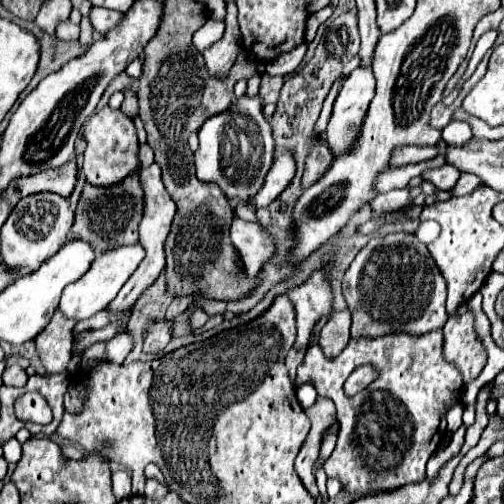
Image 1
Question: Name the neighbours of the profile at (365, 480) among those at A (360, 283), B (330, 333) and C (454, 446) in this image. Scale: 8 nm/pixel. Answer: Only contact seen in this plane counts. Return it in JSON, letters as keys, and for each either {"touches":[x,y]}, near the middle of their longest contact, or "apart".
{"A":{"touches":[396,333]},"B":{"touches":[335,356]},"C":{"touches":[429,458]}}

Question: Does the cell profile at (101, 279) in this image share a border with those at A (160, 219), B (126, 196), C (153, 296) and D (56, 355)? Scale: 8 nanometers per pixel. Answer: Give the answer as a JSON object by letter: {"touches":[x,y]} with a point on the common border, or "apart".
{"A":{"touches":[130,275]},"B":{"touches":[117,248]},"C":"apart","D":{"touches":[65,316]}}

